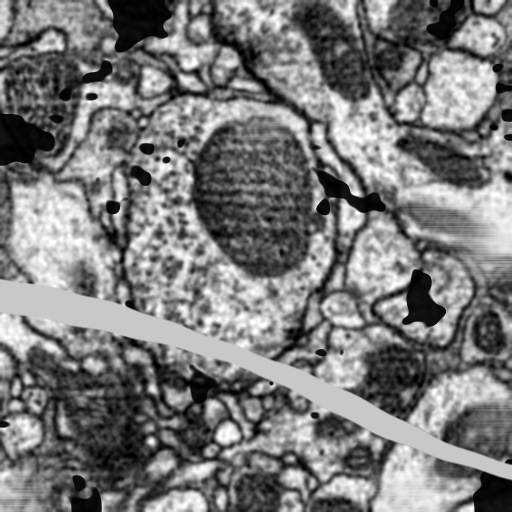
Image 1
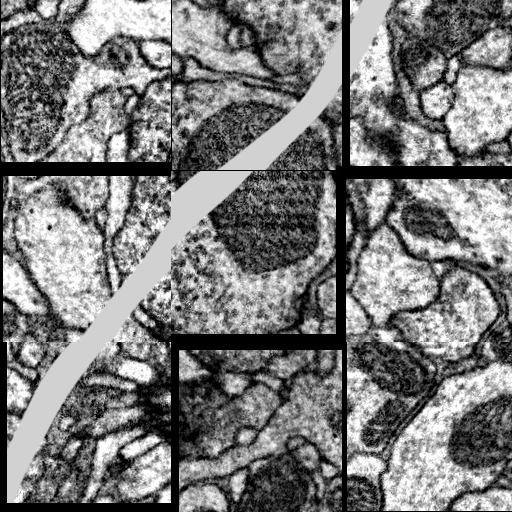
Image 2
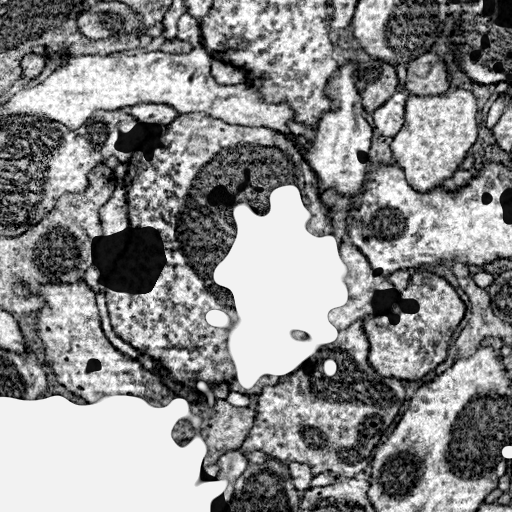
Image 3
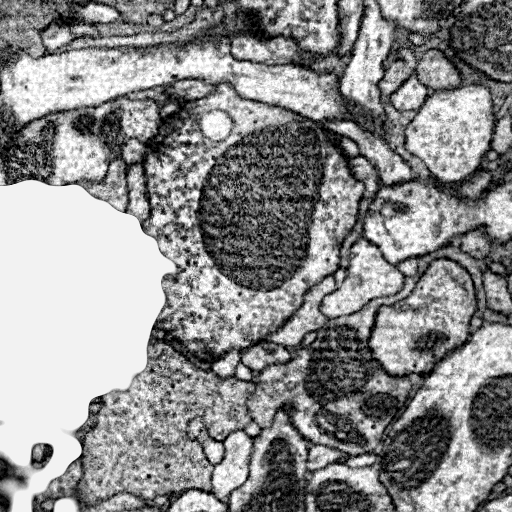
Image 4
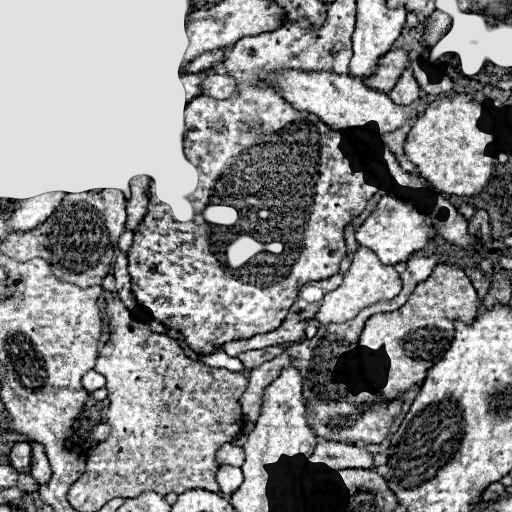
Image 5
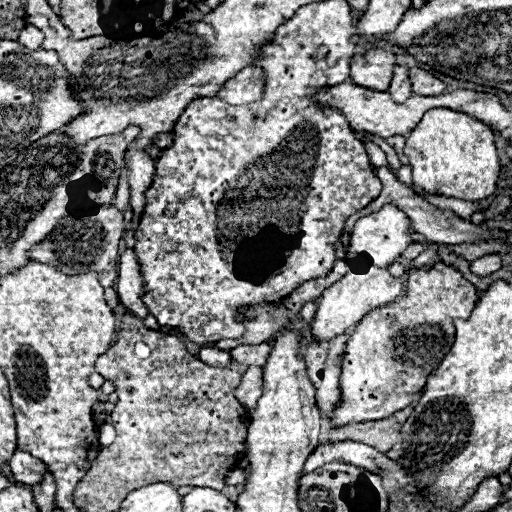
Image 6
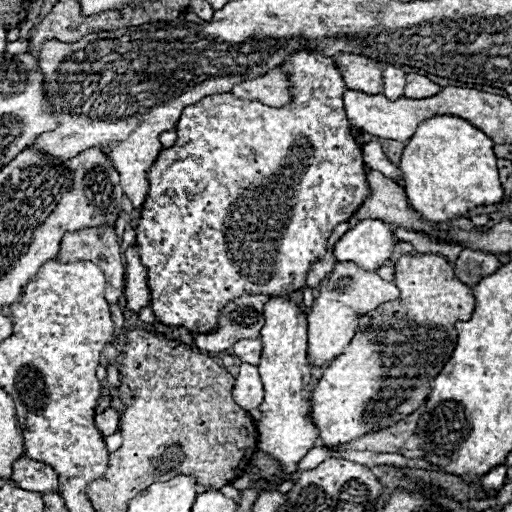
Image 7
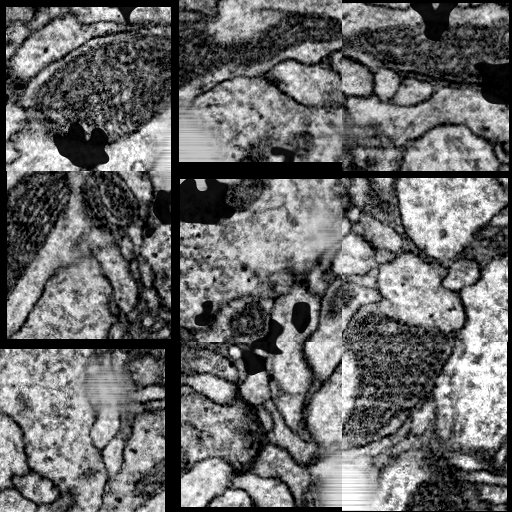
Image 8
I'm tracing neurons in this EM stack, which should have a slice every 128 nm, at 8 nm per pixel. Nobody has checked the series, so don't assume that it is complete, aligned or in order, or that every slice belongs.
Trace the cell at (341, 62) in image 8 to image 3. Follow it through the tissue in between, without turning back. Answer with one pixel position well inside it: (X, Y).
(376, 81)

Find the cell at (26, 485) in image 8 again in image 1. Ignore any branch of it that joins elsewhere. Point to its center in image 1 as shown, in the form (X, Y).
(20, 434)

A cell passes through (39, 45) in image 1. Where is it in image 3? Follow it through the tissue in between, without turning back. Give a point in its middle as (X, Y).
(32, 65)

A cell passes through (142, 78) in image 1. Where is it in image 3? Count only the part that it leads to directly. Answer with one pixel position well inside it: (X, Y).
(153, 114)

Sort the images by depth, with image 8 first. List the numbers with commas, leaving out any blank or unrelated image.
8, 7, 6, 5, 4, 3, 2, 1

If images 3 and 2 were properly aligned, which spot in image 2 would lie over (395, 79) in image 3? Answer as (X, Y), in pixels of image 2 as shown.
(446, 58)

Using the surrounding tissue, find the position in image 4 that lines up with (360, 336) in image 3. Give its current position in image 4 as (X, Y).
(373, 321)

